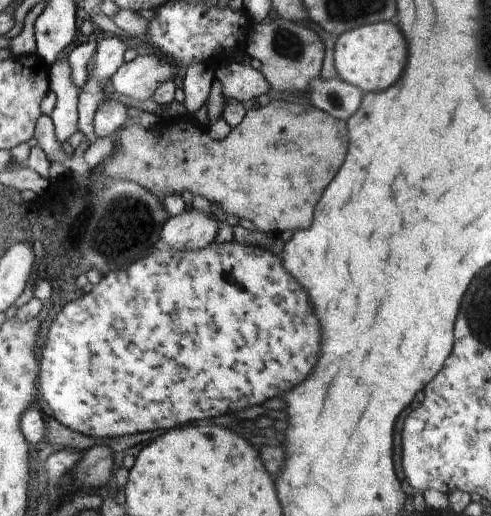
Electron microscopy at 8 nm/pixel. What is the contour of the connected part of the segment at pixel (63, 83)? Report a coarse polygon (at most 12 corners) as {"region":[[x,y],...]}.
{"region":[[67,58],[51,64],[50,92],[50,115],[56,143],[79,130],[79,88]]}

